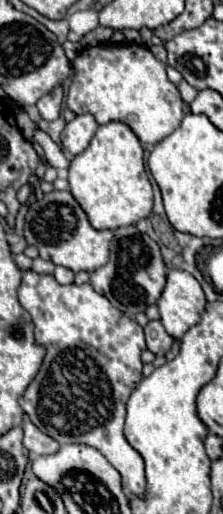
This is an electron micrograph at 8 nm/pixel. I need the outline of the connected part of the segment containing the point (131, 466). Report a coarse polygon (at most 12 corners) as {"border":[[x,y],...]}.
{"border":[[23,271],[47,349],[19,405],[145,497],[123,435],[143,327],[89,283]]}

